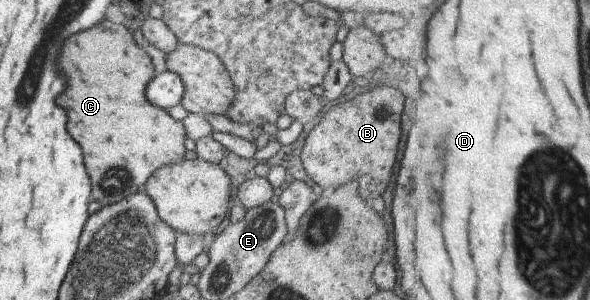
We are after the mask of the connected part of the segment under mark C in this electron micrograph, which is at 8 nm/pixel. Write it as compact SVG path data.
M103 19L101 20L101 24L97 24L97 26L93 26L93 28L87 28L85 32L77 32L77 36L69 36L69 38L63 40L63 44L61 44L61 56L57 56L57 68L59 68L59 72L69 72L69 84L67 84L67 90L59 96L59 106L63 106L65 112L67 112L67 130L69 130L69 136L79 144L79 148L81 148L81 152L83 152L83 164L85 164L87 176L89 176L89 180L91 180L91 198L95 198L95 200L101 202L101 204L113 204L113 202L121 200L124 196L141 191L144 182L156 168L179 162L183 158L183 153L186 150L183 147L183 140L185 139L183 124L171 118L167 110L153 106L146 99L144 88L155 72L153 71L149 56L142 48L139 48L133 40L130 29Z

